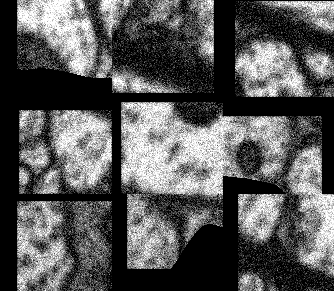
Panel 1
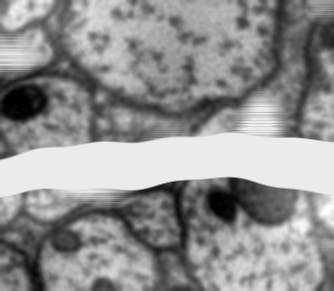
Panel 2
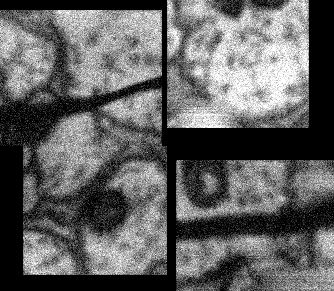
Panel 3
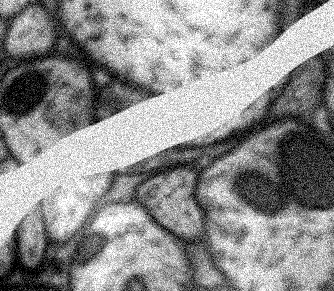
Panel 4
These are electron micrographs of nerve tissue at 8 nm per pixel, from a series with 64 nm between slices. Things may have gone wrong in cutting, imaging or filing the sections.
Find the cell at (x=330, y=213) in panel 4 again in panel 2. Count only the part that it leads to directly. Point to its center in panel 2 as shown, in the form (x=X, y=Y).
(x=251, y=246)

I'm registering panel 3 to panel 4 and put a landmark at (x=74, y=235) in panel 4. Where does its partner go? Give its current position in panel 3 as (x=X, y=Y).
(x=80, y=194)

